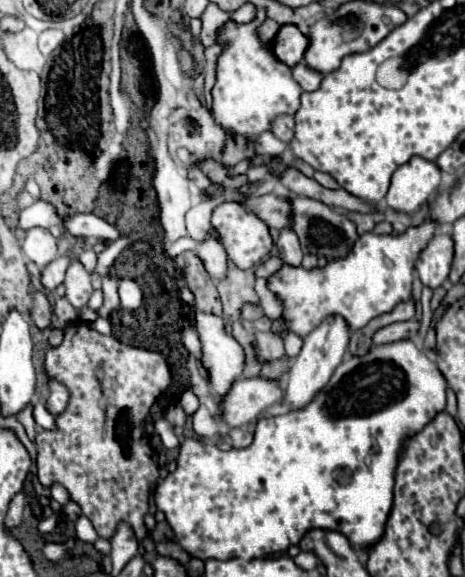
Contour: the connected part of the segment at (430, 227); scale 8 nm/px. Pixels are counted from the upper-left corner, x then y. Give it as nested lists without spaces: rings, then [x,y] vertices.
[[[425,221],[419,227],[409,227],[403,235],[361,235],[357,247],[337,263],[327,263],[323,269],[307,271],[303,267],[285,267],[269,277],[271,291],[283,301],[283,317],[289,331],[305,337],[321,319],[341,315],[351,329],[365,327],[373,317],[391,311],[397,303],[411,299],[413,265],[419,251],[435,235],[435,221]]]

